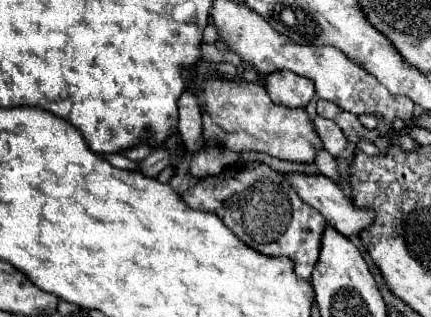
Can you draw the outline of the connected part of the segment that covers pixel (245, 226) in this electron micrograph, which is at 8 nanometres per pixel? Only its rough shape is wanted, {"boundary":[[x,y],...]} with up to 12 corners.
{"boundary":[[265,164],[183,200],[311,280],[325,218]]}

